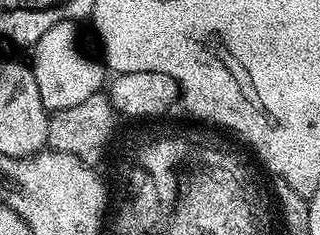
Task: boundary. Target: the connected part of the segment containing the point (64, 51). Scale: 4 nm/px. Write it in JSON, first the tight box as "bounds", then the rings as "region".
{"bounds":[31,21,107,113],"region":[[[73,21],[51,25],[51,29],[47,29],[47,33],[43,33],[31,47],[33,51],[31,68],[39,87],[40,100],[49,113],[59,109],[72,109],[82,101],[87,101],[87,97],[98,94],[107,83],[106,64],[88,59],[77,48],[77,27],[78,24]]]}

